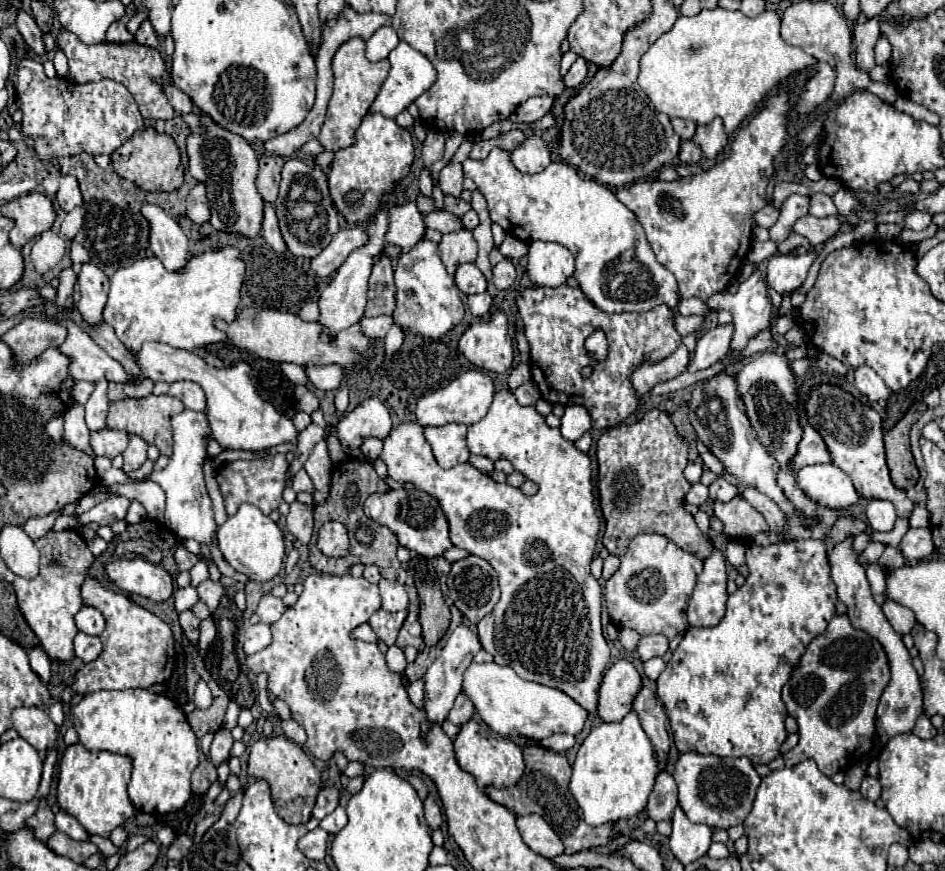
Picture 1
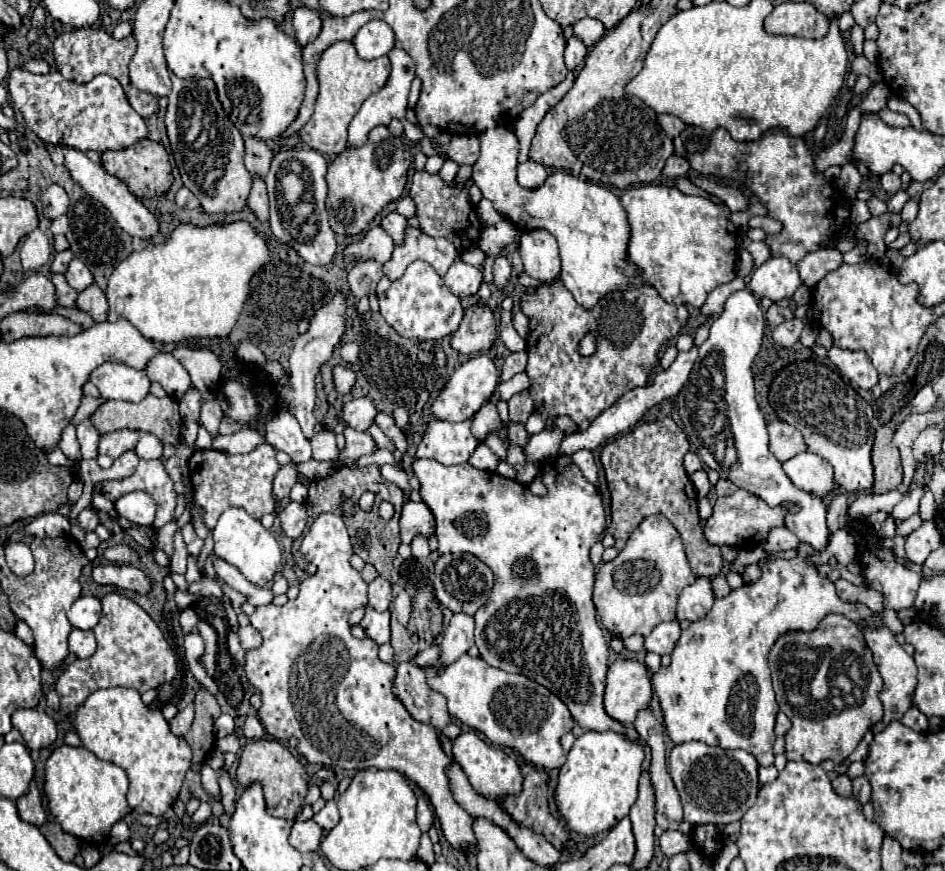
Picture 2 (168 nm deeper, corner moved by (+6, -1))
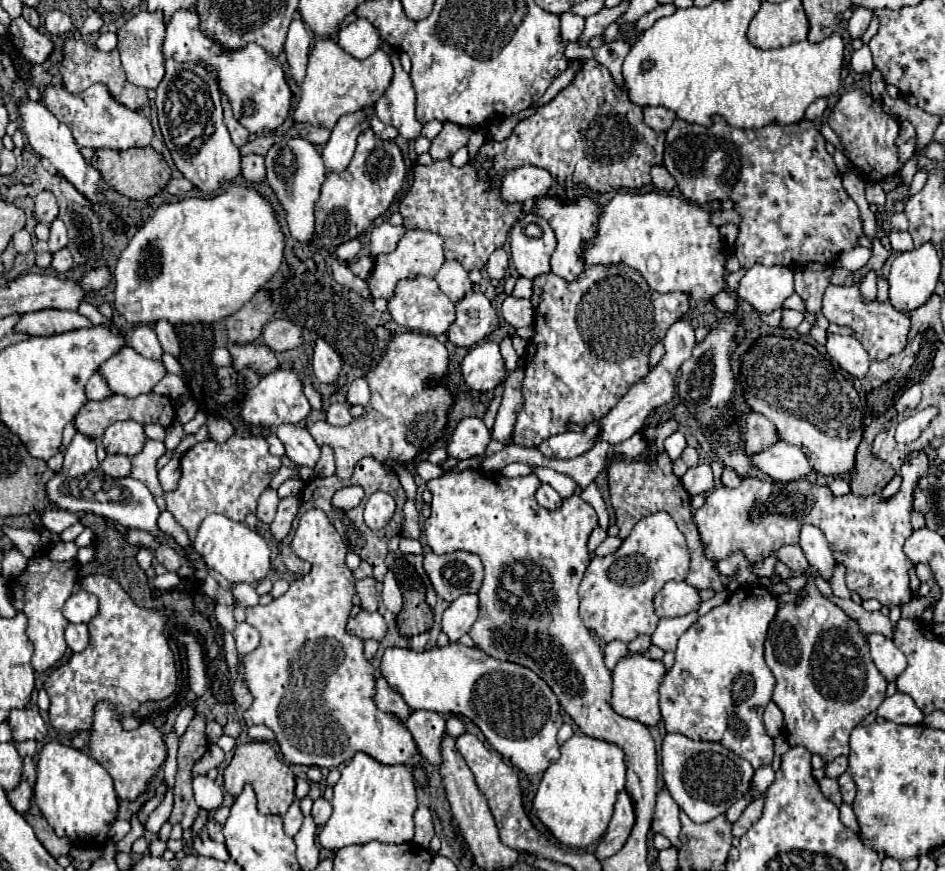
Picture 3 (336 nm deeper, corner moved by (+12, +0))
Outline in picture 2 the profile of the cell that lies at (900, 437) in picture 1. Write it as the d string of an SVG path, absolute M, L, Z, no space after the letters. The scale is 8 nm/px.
M893 418L889 424L881 426L875 434L873 444L873 468L875 468L875 484L873 494L885 494L895 488L899 488L903 480L903 468L899 450L895 450L895 444L891 442L897 421Z

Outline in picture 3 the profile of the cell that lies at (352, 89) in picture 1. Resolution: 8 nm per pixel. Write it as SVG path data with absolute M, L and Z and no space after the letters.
M319 39L313 45L309 55L307 77L301 85L301 99L293 115L295 123L309 123L333 129L341 115L355 113L373 105L389 87L393 79L393 65L383 49L377 49L371 57L359 61L335 43L337 41L333 39Z

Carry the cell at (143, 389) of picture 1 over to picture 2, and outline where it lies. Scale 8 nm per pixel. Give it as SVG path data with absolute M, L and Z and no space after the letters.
M161 352L157 354L149 366L147 366L147 376L151 382L159 382L167 396L181 400L183 394L191 388L191 378L187 370L173 358L173 354Z

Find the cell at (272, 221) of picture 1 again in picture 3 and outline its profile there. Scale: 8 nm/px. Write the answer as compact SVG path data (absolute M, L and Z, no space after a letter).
M245 155L241 157L241 173L249 183L259 183L265 177L265 157L263 155Z

